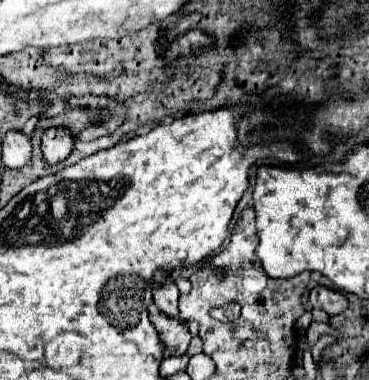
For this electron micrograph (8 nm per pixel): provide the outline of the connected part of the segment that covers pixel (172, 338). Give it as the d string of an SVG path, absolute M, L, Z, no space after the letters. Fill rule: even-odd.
M158 313L158 315L152 315L150 321L156 327L160 341L166 345L164 357L186 353L188 343L190 343L190 335L188 335L188 329L186 329L182 319L170 319L170 317Z

